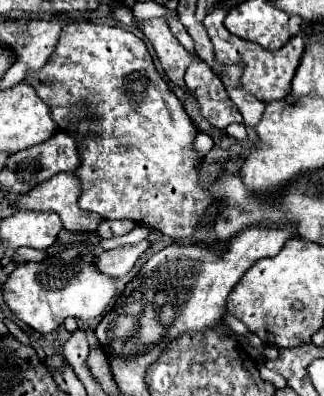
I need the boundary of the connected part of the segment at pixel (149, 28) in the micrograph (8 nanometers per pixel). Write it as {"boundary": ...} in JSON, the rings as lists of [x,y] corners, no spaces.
{"boundary":[[[163,19],[145,21],[143,33],[153,43],[153,49],[157,53],[167,77],[173,79],[177,85],[185,87],[185,81],[183,81],[185,69],[189,67],[191,61],[197,59],[197,55],[189,53],[181,47],[181,43],[175,39],[175,35],[171,33],[169,25]]]}

